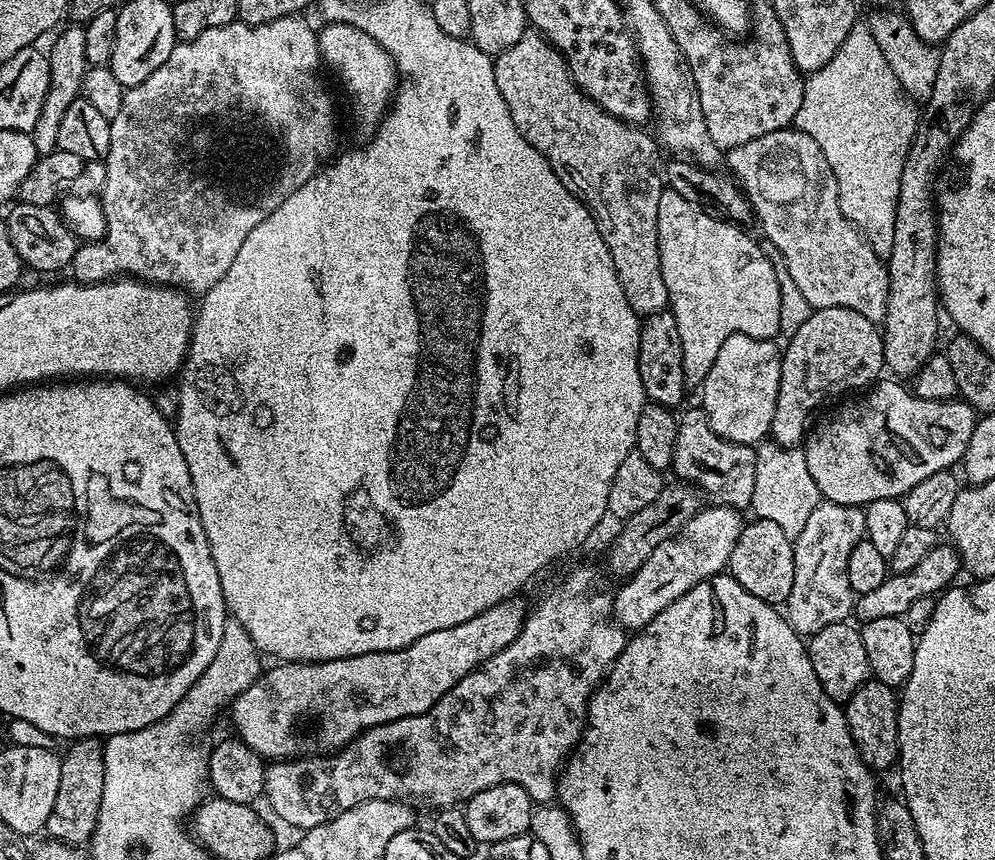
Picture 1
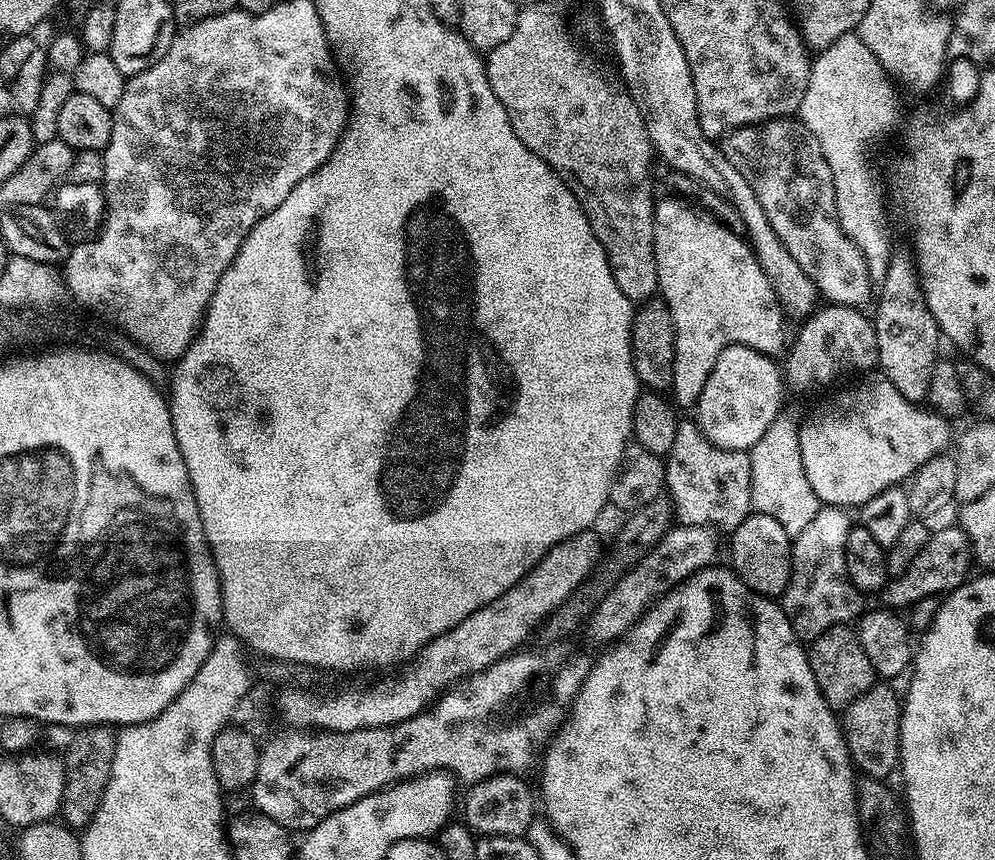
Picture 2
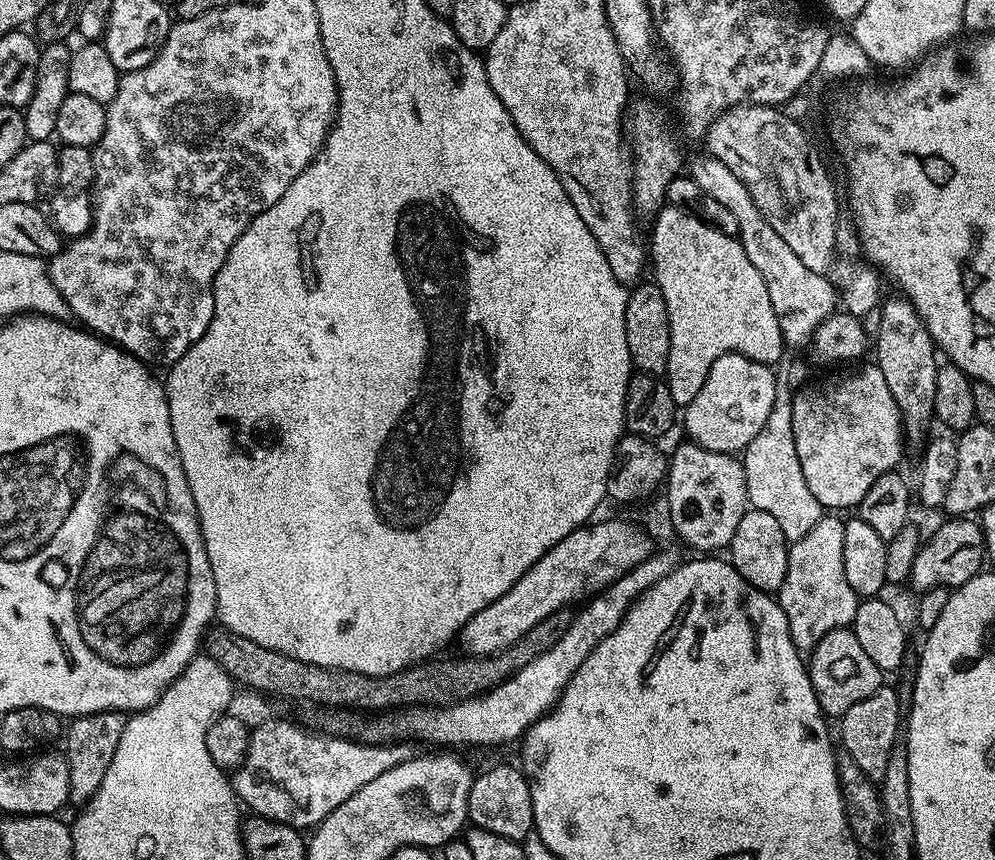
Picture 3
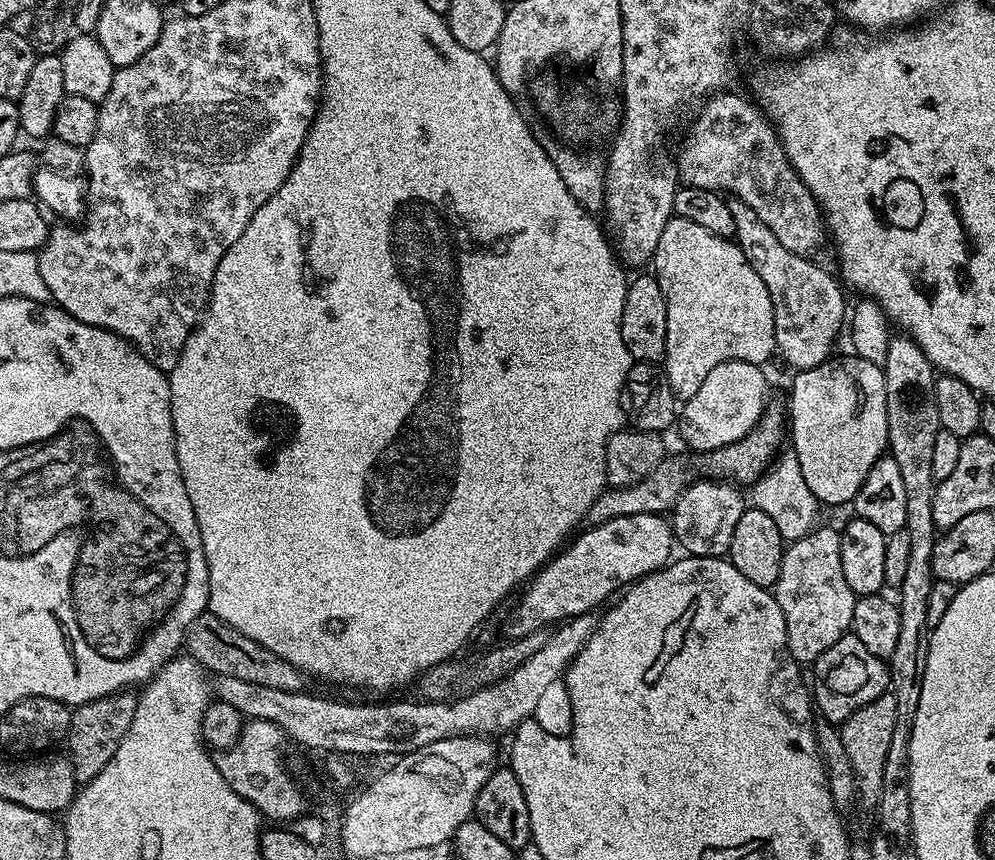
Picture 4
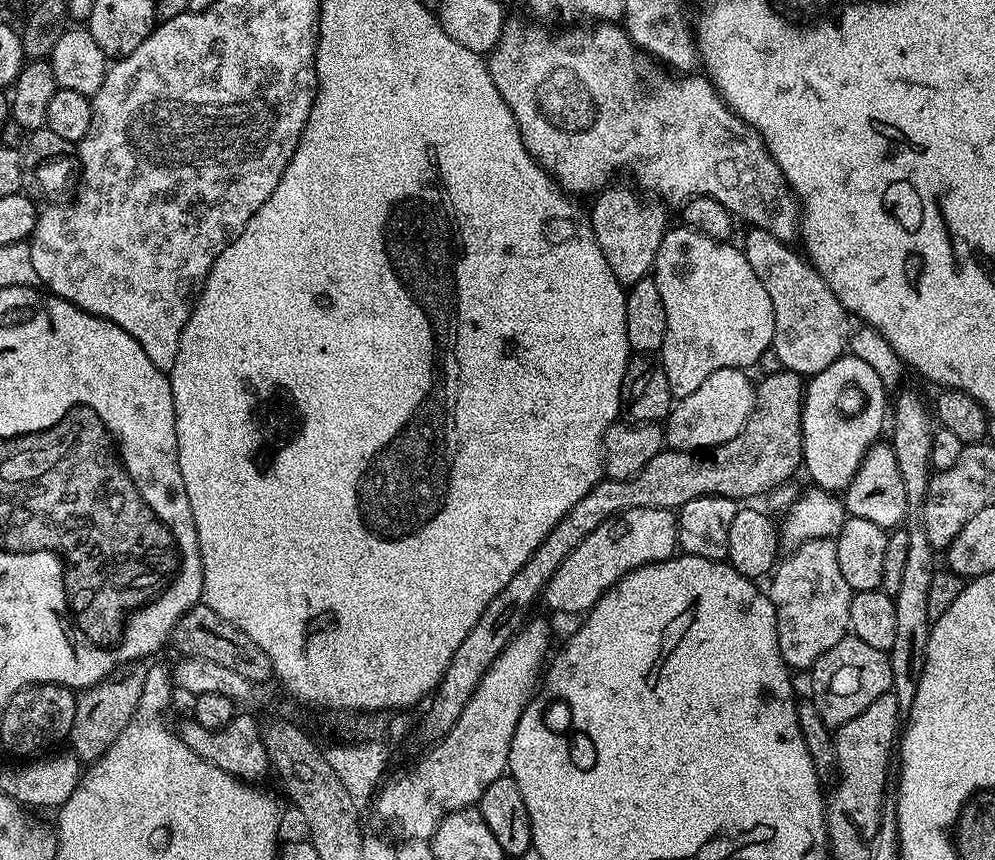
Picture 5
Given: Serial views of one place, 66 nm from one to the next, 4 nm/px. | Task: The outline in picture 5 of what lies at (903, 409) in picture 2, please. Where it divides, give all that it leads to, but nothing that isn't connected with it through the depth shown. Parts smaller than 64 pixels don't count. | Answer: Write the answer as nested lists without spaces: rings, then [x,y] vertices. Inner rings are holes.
[[[851,354],[839,356],[826,370],[818,370],[818,374],[807,377],[804,385],[804,404],[802,405],[802,461],[803,471],[815,487],[823,492],[843,493],[850,486],[858,466],[862,466],[862,458],[870,450],[870,446],[881,439],[880,431],[886,428],[886,408],[884,412],[884,393],[886,387],[878,373],[867,362],[862,362]]]

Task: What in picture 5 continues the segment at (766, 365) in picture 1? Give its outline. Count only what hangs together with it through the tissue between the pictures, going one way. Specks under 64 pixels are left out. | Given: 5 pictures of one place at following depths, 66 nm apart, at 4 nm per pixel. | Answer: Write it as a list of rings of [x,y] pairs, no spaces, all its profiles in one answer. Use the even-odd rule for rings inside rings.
[[[742,368],[714,370],[714,374],[694,390],[694,394],[677,399],[666,421],[667,447],[682,452],[698,452],[730,442],[730,438],[746,426],[746,418],[750,418],[754,406],[756,384],[748,375]]]

